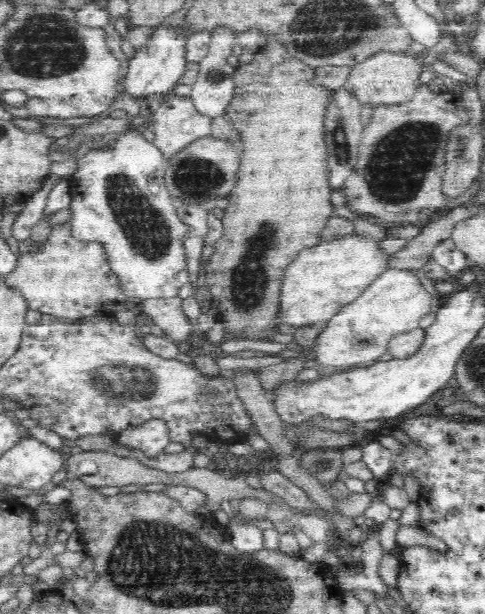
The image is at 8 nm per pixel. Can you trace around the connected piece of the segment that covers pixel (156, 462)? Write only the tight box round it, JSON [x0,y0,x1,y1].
[130,447,195,474]

